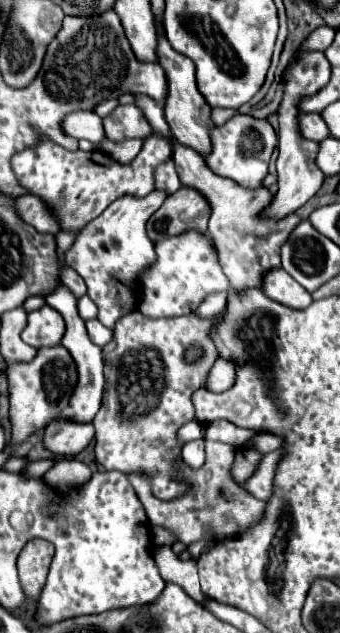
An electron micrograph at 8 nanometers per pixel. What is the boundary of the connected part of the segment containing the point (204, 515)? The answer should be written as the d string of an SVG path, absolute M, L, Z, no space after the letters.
M205 442L205 454L207 456L205 456L203 468L199 470L193 470L179 456L176 464L183 475L184 482L186 481L186 494L179 496L179 500L167 500L167 502L155 500L155 496L151 496L151 484L147 484L143 476L127 476L149 516L149 522L153 526L169 530L171 534L175 534L177 540L181 540L187 546L203 538L205 526L211 526L219 538L235 536L247 530L255 520L259 520L265 508L263 500L255 500L255 496L231 480L231 464L235 460L235 448L221 442Z

